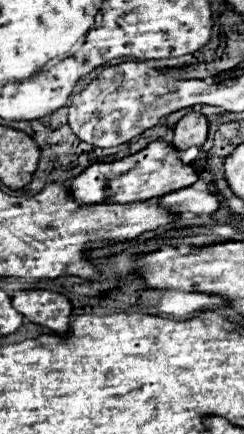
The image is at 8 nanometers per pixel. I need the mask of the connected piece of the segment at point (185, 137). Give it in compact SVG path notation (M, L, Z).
M189 112L183 116L175 130L173 146L177 150L187 150L191 146L203 146L207 140L207 118L201 112Z

